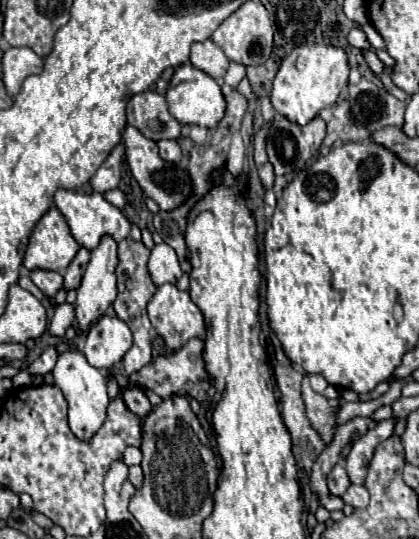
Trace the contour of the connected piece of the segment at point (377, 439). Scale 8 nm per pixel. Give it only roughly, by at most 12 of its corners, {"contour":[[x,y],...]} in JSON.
{"contour":[[394,419],[380,421],[352,443],[346,471],[362,485],[374,449],[394,431]]}

